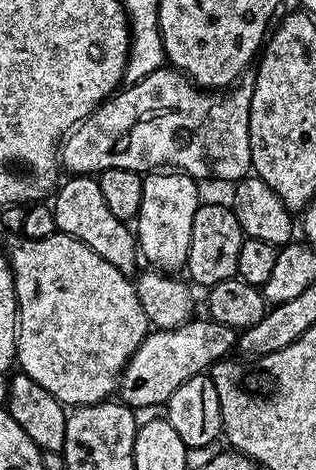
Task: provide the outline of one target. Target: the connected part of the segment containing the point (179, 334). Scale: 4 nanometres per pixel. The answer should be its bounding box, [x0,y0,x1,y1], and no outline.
[119,320,238,408]

